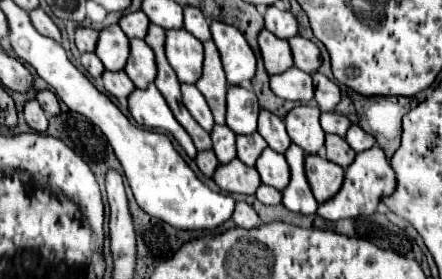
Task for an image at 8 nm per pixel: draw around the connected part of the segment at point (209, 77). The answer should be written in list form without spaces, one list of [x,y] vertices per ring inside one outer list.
[[[205,41],[205,61],[203,61],[203,75],[197,81],[197,89],[207,99],[211,113],[215,117],[215,123],[225,123],[225,91],[227,91],[227,79],[221,67],[221,59],[217,53],[217,47],[213,41]]]

